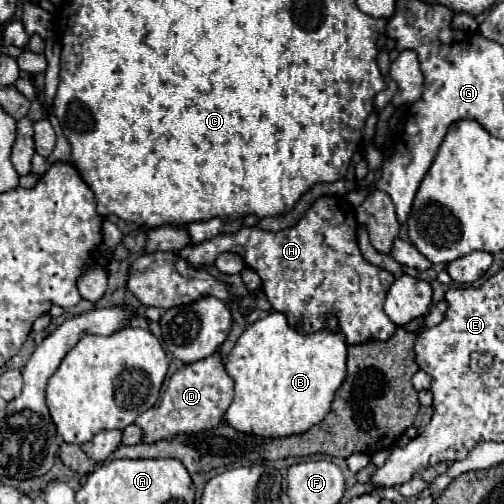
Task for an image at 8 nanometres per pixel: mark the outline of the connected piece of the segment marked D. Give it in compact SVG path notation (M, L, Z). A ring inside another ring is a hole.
M211 355L203 361L195 361L173 373L169 385L161 397L161 403L145 411L135 419L143 429L143 441L153 443L153 439L169 439L177 433L193 433L221 425L221 415L233 401L233 381L225 375L219 355Z

